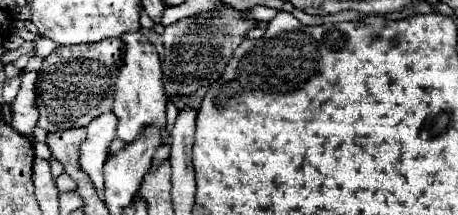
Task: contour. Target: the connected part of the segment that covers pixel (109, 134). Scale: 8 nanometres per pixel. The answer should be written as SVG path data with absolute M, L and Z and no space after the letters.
M113 112L101 114L87 126L87 140L81 144L79 164L91 176L99 198L103 198L101 168L109 156L109 144L117 136L115 130L117 130L117 116Z

